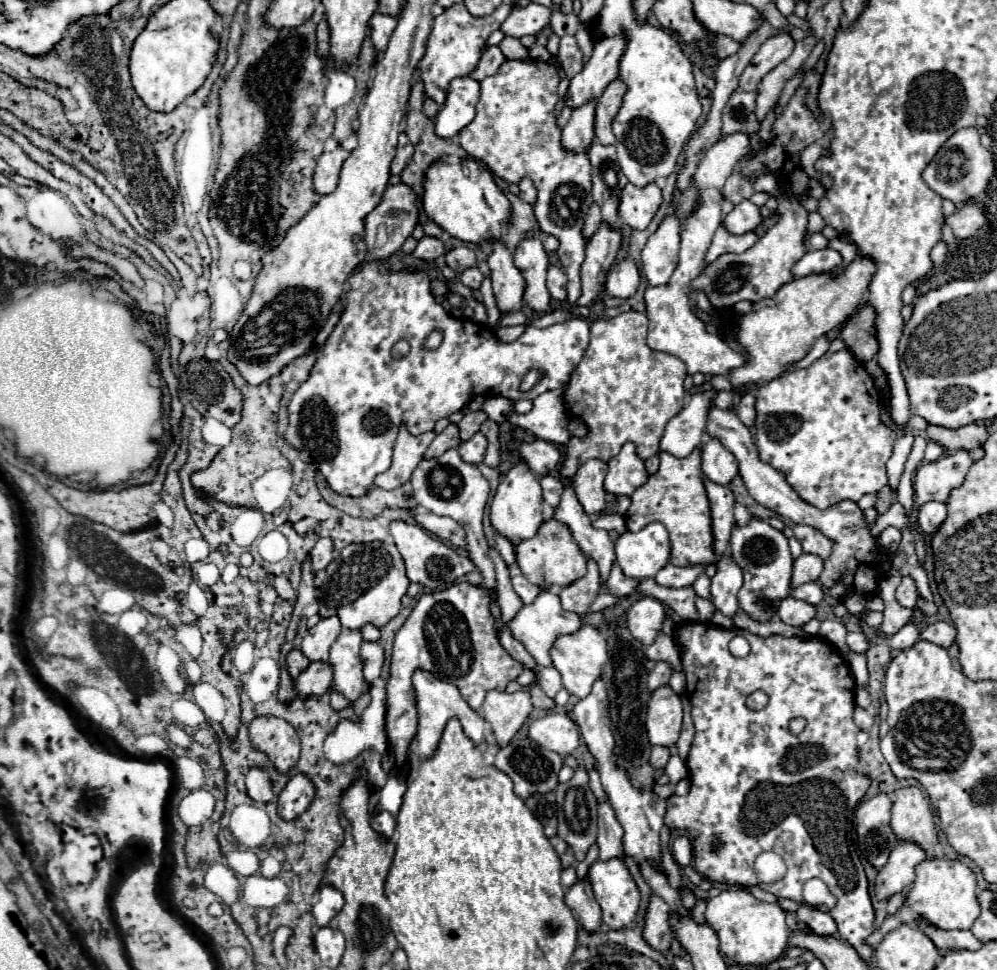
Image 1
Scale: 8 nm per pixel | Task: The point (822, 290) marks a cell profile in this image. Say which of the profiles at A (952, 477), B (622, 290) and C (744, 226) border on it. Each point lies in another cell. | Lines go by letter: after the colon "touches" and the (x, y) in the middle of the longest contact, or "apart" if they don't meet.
A: apart
B: apart
C: apart

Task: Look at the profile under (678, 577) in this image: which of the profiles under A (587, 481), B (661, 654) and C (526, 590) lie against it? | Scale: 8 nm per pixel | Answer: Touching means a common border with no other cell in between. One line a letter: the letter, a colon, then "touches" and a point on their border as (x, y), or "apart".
A: apart
B: apart
C: apart

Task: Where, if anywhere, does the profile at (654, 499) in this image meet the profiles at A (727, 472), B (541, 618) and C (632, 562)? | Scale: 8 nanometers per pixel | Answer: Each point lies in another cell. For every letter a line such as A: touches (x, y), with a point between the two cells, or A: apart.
A: touches (701, 462)
B: apart
C: touches (666, 530)

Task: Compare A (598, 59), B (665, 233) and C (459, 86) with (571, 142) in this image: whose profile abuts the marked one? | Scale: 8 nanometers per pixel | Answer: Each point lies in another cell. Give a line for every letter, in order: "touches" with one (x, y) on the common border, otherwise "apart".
A: touches (584, 103)
B: apart
C: apart

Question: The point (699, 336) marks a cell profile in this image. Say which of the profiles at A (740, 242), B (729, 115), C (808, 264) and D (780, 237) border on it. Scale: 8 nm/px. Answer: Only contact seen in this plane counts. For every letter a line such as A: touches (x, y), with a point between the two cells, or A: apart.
A: touches (711, 242)
B: touches (736, 132)
C: apart
D: touches (695, 278)

